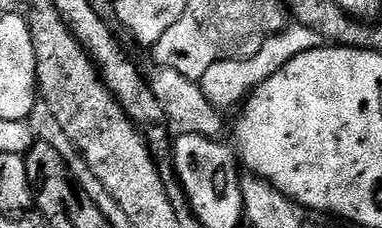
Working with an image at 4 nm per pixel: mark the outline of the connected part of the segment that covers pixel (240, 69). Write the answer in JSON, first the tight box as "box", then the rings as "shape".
{"box":[199,22,322,110],"shape":[[[296,22],[290,23],[282,32],[276,32],[271,38],[267,38],[267,42],[263,42],[263,46],[251,59],[215,62],[215,66],[211,66],[211,70],[207,70],[199,81],[201,89],[217,109],[226,110],[225,108],[233,107],[236,109],[249,93],[263,82],[267,82],[271,74],[283,70],[283,66],[287,66],[291,58],[299,58],[299,54],[307,54],[307,50],[315,50],[322,47],[322,44],[321,36],[315,34],[315,30],[307,30]]]}

